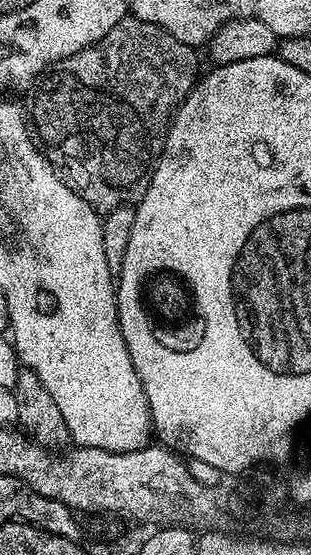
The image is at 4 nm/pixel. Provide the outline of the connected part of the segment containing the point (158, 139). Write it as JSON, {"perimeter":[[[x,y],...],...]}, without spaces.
{"perimeter":[[[126,16],[118,24],[114,24],[114,28],[110,28],[110,32],[106,32],[106,36],[102,36],[102,40],[82,48],[82,52],[74,52],[74,56],[66,56],[53,63],[31,83],[32,103],[26,106],[26,118],[30,123],[30,130],[34,135],[36,145],[41,153],[48,158],[48,163],[56,169],[57,174],[64,179],[66,185],[78,196],[82,196],[82,200],[89,202],[96,211],[116,210],[119,206],[126,205],[127,202],[135,204],[146,192],[156,159],[164,151],[164,138],[168,134],[172,116],[175,114],[177,106],[183,102],[185,96],[196,85],[198,75],[201,73],[200,58],[196,54],[199,53],[193,47],[182,44],[182,40],[174,40],[174,36],[170,36],[170,32],[141,18]]]}

